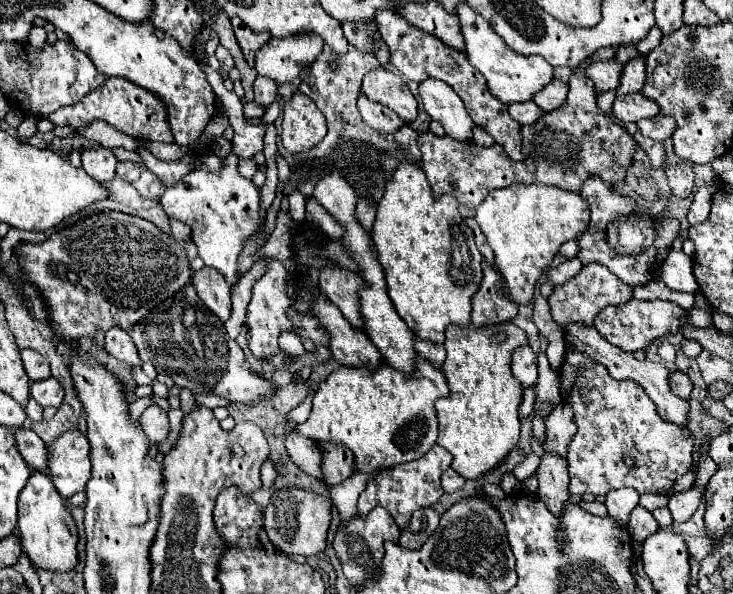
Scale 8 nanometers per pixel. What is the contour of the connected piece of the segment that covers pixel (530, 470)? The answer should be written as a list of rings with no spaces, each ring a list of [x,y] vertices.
[[[529,454],[521,464],[515,466],[513,476],[515,476],[519,482],[523,482],[523,480],[527,480],[529,476],[535,474],[537,466],[539,466],[539,456],[537,456],[537,454]]]

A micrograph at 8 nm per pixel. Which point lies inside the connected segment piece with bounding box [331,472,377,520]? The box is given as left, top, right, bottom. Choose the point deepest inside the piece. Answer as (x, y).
(345, 495)

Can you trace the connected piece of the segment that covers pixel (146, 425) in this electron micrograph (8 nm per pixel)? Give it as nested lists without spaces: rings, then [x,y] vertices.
[[[151,404],[143,416],[141,416],[141,428],[145,432],[145,436],[151,442],[163,442],[169,434],[169,420],[167,420],[167,412],[155,404]]]

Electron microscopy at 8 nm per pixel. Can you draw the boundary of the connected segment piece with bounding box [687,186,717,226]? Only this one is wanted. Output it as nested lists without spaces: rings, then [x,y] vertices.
[[[701,186],[693,196],[693,204],[687,215],[691,226],[701,224],[707,220],[711,208],[711,196],[717,188],[715,186]]]

